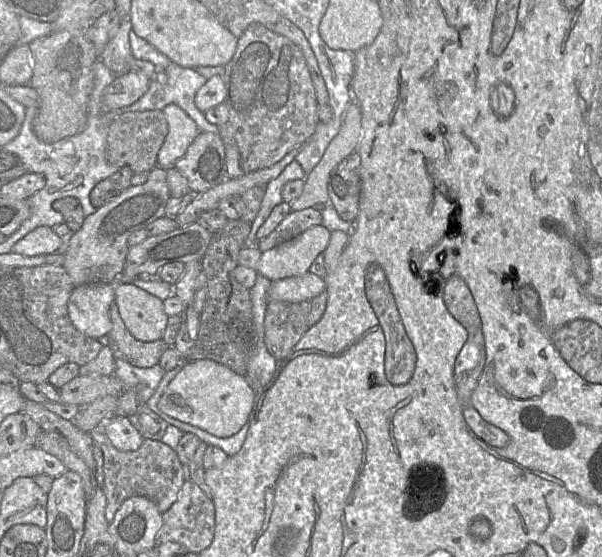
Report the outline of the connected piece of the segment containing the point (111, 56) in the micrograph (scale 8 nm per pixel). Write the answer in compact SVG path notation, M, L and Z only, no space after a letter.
M130 20L121 21L116 35L100 54L100 60L116 76L128 73L130 61L134 58L129 41L130 30Z

